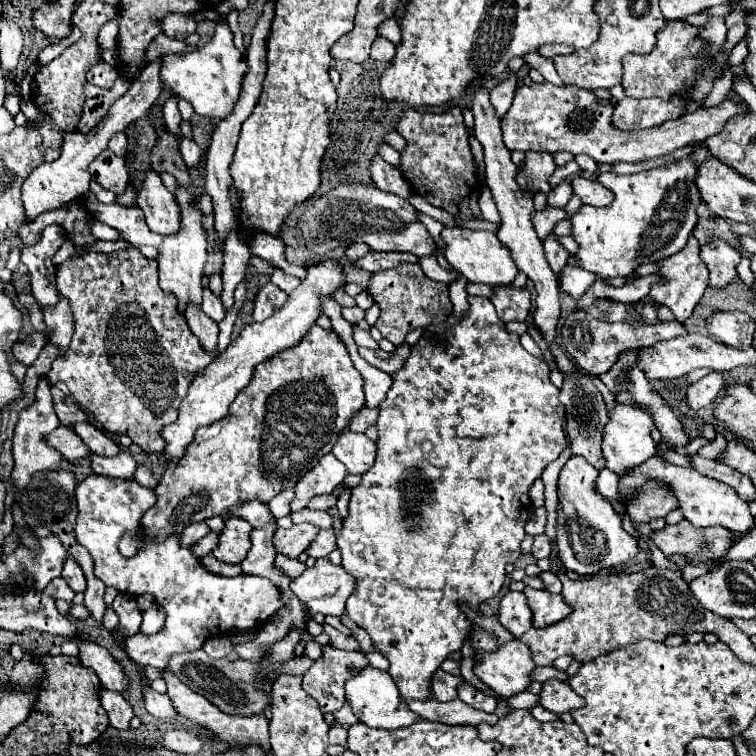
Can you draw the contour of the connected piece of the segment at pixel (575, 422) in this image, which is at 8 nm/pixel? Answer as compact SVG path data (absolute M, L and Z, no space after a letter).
M578 372L576 376L566 376L564 378L564 386L560 390L560 400L566 408L566 438L570 440L572 454L584 456L590 464L594 464L594 466L598 466L598 470L602 470L606 466L606 460L602 456L600 442L602 442L602 428L608 422L606 404L602 400L602 394L588 380L586 374Z

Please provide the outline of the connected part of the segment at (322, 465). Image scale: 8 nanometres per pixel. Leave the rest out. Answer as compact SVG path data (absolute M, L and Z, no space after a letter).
M334 454L322 456L310 472L306 472L296 488L294 488L294 500L290 502L290 512L302 510L310 498L318 494L330 494L344 478L346 478L346 466L336 460Z

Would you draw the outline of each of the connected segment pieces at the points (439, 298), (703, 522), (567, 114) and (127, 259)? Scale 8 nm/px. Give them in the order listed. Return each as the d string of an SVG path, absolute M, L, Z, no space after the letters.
M400 264L390 270L374 272L366 290L380 306L380 318L376 320L376 328L380 330L382 338L390 340L394 346L404 344L404 338L410 330L442 324L452 312L448 284L430 280L418 264Z
M652 456L650 460L646 460L644 464L640 464L640 468L632 468L632 472L628 472L628 476L622 476L622 480L618 482L620 502L628 504L642 490L642 486L648 480L656 480L656 482L662 482L668 488L672 488L672 494L676 496L676 502L678 502L678 510L696 528L722 526L732 532L748 532L754 526L754 516L750 514L748 504L744 500L740 500L728 484L722 484L718 480L708 480L708 476L702 476L694 468L674 466L674 464L660 460L658 456Z
M550 82L532 84L532 86L520 86L516 90L514 102L510 110L502 116L500 128L502 138L508 150L520 150L520 152L572 152L576 154L588 154L596 162L642 162L652 160L658 156L666 156L676 148L704 142L708 136L718 134L724 124L732 116L740 116L748 112L748 106L744 102L734 102L730 98L724 98L718 106L704 106L694 112L686 112L676 120L668 120L666 124L638 130L638 132L622 132L616 130L610 124L614 106L606 100L598 100L590 90L578 88L578 86L554 86Z
M124 248L124 250L116 250L112 254L102 254L102 252L88 252L80 258L72 258L72 260L66 260L58 266L58 274L56 274L56 282L58 282L58 290L62 296L66 296L70 300L70 308L72 308L72 314L74 314L74 336L72 336L72 342L70 342L70 348L58 356L52 364L52 370L48 372L48 380L52 384L56 382L64 382L70 392L72 392L72 398L76 400L76 404L82 408L82 410L88 410L92 414L92 418L110 434L126 434L130 436L130 440L134 444L138 444L144 452L148 454L160 454L164 450L164 444L162 444L162 438L160 438L160 430L166 426L166 424L172 424L176 418L178 418L178 406L182 402L182 398L186 396L188 392L188 386L194 378L194 374L208 366L212 362L212 356L208 356L208 352L204 352L204 348L200 348L200 340L196 340L196 336L190 332L184 316L180 316L180 312L176 312L176 298L170 294L170 292L164 292L160 286L158 286L158 268L152 266L156 264L154 258L146 258L140 250L136 248Z

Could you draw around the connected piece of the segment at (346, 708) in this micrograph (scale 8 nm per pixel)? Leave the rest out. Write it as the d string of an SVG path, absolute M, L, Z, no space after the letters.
M344 702L344 706L340 708L340 710L336 710L334 712L334 722L336 724L340 724L340 726L352 726L352 724L356 724L358 720L356 720L356 716L352 714L352 708L350 708L350 704L348 702Z

